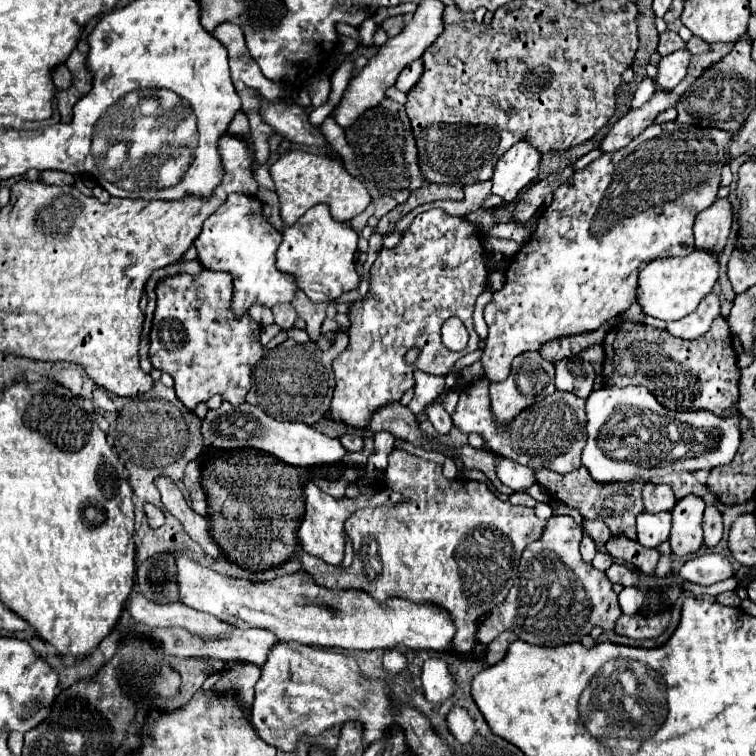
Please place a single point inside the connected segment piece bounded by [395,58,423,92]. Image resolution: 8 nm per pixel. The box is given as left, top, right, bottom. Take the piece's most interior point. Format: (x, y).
(410, 76)

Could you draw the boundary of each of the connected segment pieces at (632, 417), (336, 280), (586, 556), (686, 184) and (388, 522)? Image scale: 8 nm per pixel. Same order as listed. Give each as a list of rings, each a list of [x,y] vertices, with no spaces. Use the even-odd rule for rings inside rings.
[[[601,386],[593,390],[587,398],[587,444],[581,454],[581,464],[589,470],[591,478],[599,484],[625,482],[631,484],[635,480],[647,484],[655,476],[665,476],[671,472],[695,472],[695,470],[711,470],[715,466],[723,466],[731,462],[735,450],[739,448],[739,414],[731,418],[719,418],[711,412],[677,412],[661,406],[655,396],[645,386]]]
[[[319,204],[307,210],[293,226],[283,232],[283,242],[277,250],[277,270],[295,278],[299,290],[307,294],[311,302],[331,302],[341,294],[359,286],[359,274],[355,272],[357,234],[341,222],[333,222],[329,208]]]
[[[583,536],[583,540],[581,540],[581,556],[583,556],[583,562],[589,564],[595,558],[595,554],[597,554],[597,548],[595,548],[593,540],[589,536]]]
[[[677,122],[651,124],[637,138],[633,138],[629,142],[629,146],[625,146],[625,148],[621,148],[617,152],[601,154],[597,160],[587,164],[583,170],[577,170],[565,184],[561,184],[553,192],[553,202],[543,212],[543,216],[539,218],[537,230],[533,232],[533,236],[529,236],[529,240],[513,256],[513,260],[509,264],[509,270],[507,270],[507,282],[505,282],[503,290],[495,292],[491,302],[485,306],[485,322],[489,326],[489,336],[485,338],[481,364],[483,364],[483,370],[485,370],[485,378],[489,382],[503,382],[507,378],[509,370],[511,370],[511,362],[513,362],[515,356],[519,356],[523,352],[531,352],[531,350],[541,350],[543,344],[547,344],[551,340],[557,340],[557,338],[563,338],[563,336],[575,336],[575,334],[583,334],[583,332],[593,332],[603,322],[623,314],[635,302],[637,276],[643,270],[643,266],[647,266],[649,262],[653,262],[657,258],[667,258],[667,256],[687,256],[687,254],[693,252],[691,226],[693,226],[697,214],[703,212],[707,206],[711,206],[715,202],[715,194],[719,190],[719,180],[721,180],[721,168],[725,164],[723,160],[727,160],[727,154],[723,154],[727,138],[731,138],[731,134],[727,134],[723,130],[715,130],[715,128],[679,126]]]
[[[393,450],[389,454],[389,464],[385,470],[385,484],[389,490],[403,492],[407,502],[387,508],[361,508],[355,510],[345,520],[345,532],[351,538],[353,544],[353,566],[343,570],[341,566],[329,566],[323,564],[323,560],[303,554],[303,570],[313,578],[317,586],[325,588],[341,588],[341,590],[363,590],[367,592],[375,602],[383,604],[389,598],[405,598],[409,602],[419,604],[435,604],[443,610],[447,610],[449,618],[455,624],[455,638],[451,642],[453,650],[459,656],[471,654],[477,638],[477,626],[483,616],[487,616],[495,606],[499,606],[507,592],[513,586],[513,580],[517,578],[517,566],[521,560],[521,554],[527,544],[539,540],[545,530],[545,520],[539,520],[533,512],[533,508],[525,506],[513,506],[511,502],[501,502],[483,482],[471,482],[471,480],[453,480],[447,482],[441,474],[441,468],[433,468],[429,462],[409,456],[403,450]],[[425,470],[431,474],[433,484],[429,484],[429,478],[417,478],[417,472]]]

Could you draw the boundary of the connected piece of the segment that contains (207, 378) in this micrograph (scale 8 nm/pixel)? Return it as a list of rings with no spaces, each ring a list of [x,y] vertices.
[[[201,270],[201,274],[197,276],[175,274],[157,284],[157,308],[149,348],[151,364],[153,368],[167,372],[175,380],[177,398],[191,412],[195,410],[197,404],[207,402],[215,394],[221,394],[223,400],[231,402],[233,406],[241,406],[251,388],[251,368],[263,356],[263,346],[259,342],[261,326],[251,316],[243,316],[239,320],[233,318],[229,310],[231,292],[233,292],[231,276],[211,270]]]

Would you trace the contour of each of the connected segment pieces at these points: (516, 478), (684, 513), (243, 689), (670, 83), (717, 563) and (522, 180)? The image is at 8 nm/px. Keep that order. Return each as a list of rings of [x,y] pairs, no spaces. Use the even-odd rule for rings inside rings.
[[[503,456],[497,458],[495,466],[497,466],[499,480],[505,486],[509,486],[511,490],[515,490],[515,492],[527,490],[529,486],[537,484],[535,482],[535,472],[531,472],[531,468],[527,468],[527,466],[519,466],[517,462],[511,462],[511,460],[503,458]]]
[[[693,494],[679,500],[677,506],[671,510],[673,524],[671,524],[669,544],[671,552],[677,558],[693,554],[703,546],[703,528],[701,528],[703,510],[705,502]]]
[[[237,664],[237,666],[227,666],[227,672],[223,672],[223,678],[215,682],[215,688],[221,692],[233,690],[241,702],[243,710],[251,710],[251,698],[253,698],[253,686],[259,680],[259,666],[255,664]]]
[[[679,50],[679,52],[673,52],[669,56],[663,56],[659,66],[657,66],[657,86],[665,92],[673,90],[685,76],[687,76],[687,66],[689,66],[689,50]]]
[[[713,552],[687,560],[679,570],[679,576],[683,580],[693,582],[693,584],[701,584],[701,586],[709,586],[719,580],[727,580],[733,574],[735,572],[733,572],[733,566],[729,564],[729,560],[725,556],[713,554]]]
[[[517,142],[511,150],[507,150],[499,162],[495,164],[491,182],[491,192],[503,198],[505,204],[513,202],[517,194],[537,178],[541,154],[535,148],[527,146],[527,142]]]

